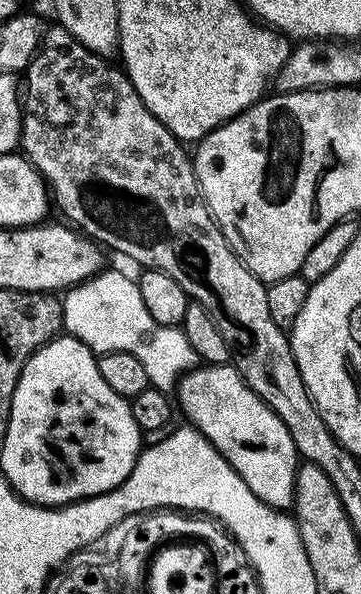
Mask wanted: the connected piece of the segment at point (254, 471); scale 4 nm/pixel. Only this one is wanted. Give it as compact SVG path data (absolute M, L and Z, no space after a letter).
M234 364L207 365L192 369L183 376L178 393L178 408L179 405L183 408L184 415L191 420L188 422L202 433L204 441L208 441L232 465L249 490L253 491L253 495L259 501L264 501L270 509L290 510L295 496L295 473L301 464L299 452L295 449L285 423L281 423L281 419L277 419L272 409L247 386L242 375L235 370Z

